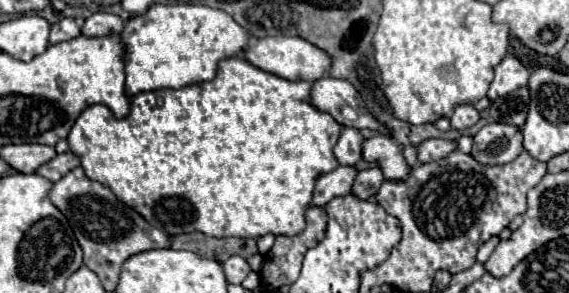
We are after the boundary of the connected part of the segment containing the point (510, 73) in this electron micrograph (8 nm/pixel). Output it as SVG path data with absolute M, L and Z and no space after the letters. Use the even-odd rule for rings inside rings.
M506 55L502 63L494 69L494 81L488 89L488 99L496 101L502 95L508 95L520 87L528 85L530 69L526 69L514 55Z

